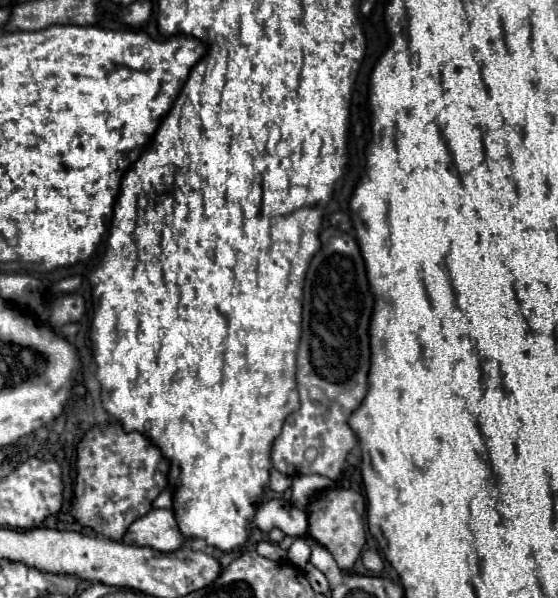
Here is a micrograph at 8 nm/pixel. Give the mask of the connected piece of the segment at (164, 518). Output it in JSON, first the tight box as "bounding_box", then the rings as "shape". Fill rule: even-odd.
{"bounding_box":[124,509,186,553],"shape":[[[152,509],[148,515],[130,525],[124,541],[134,545],[148,545],[164,553],[182,549],[186,537],[178,529],[174,515],[174,509]]]}

